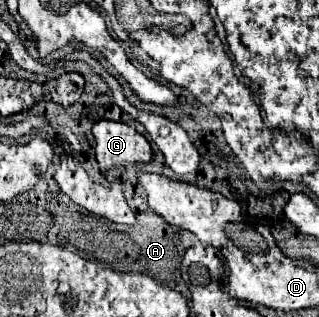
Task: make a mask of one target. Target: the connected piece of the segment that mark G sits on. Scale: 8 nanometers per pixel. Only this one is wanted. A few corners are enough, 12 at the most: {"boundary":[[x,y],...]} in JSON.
{"boundary":[[100,120],[92,132],[102,172],[154,160],[128,124]]}

